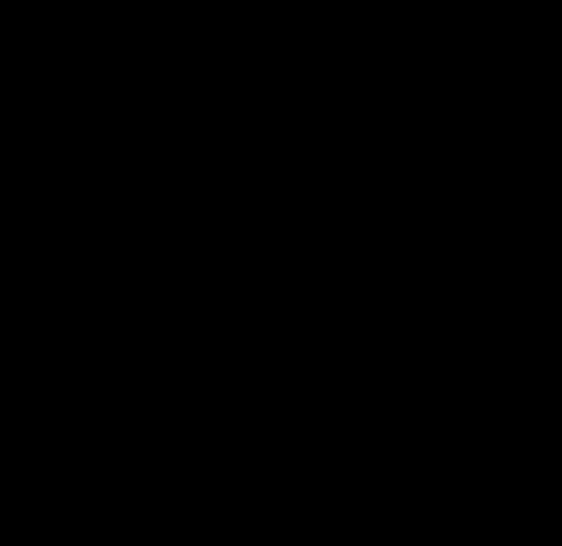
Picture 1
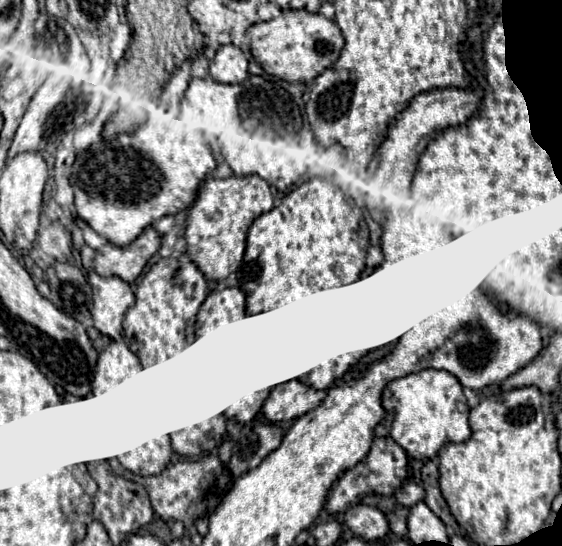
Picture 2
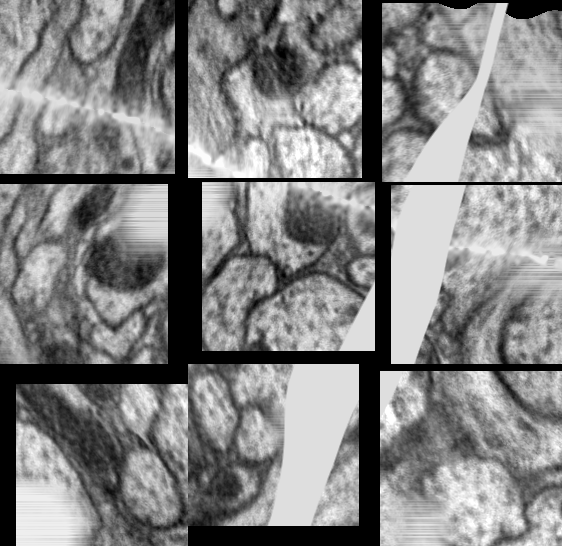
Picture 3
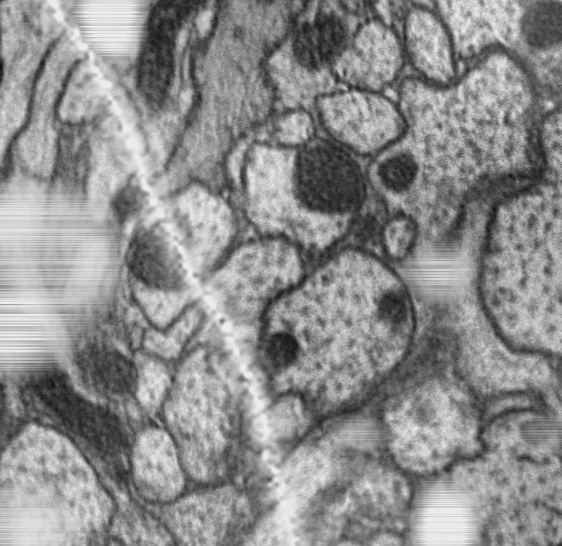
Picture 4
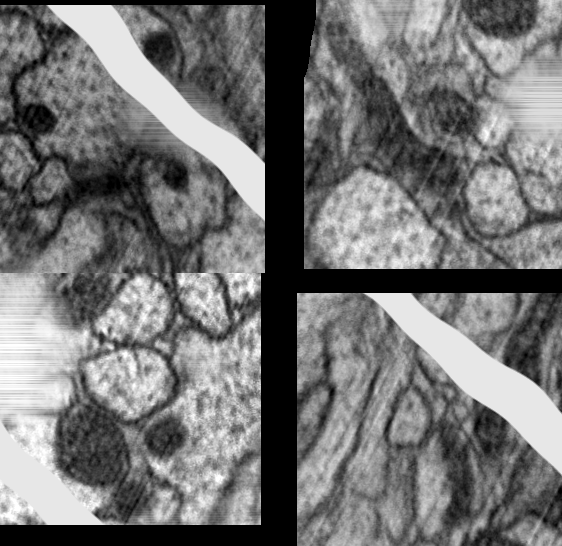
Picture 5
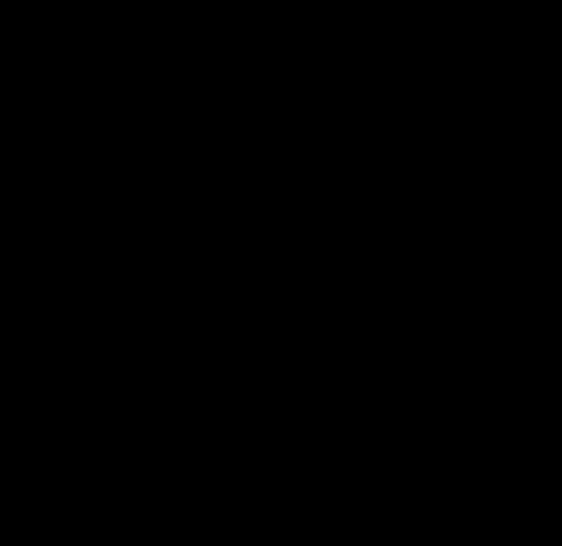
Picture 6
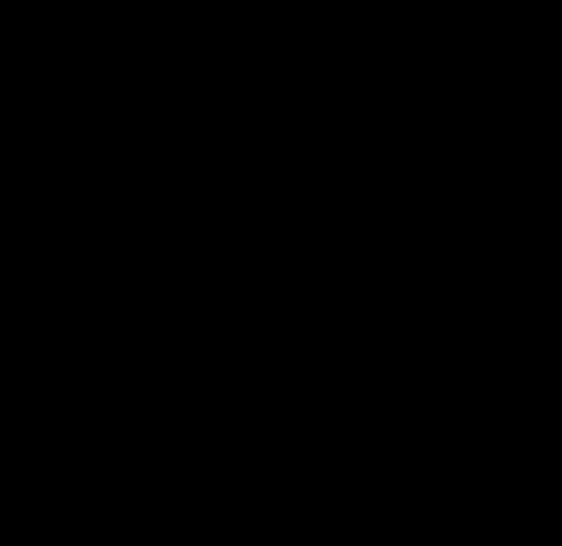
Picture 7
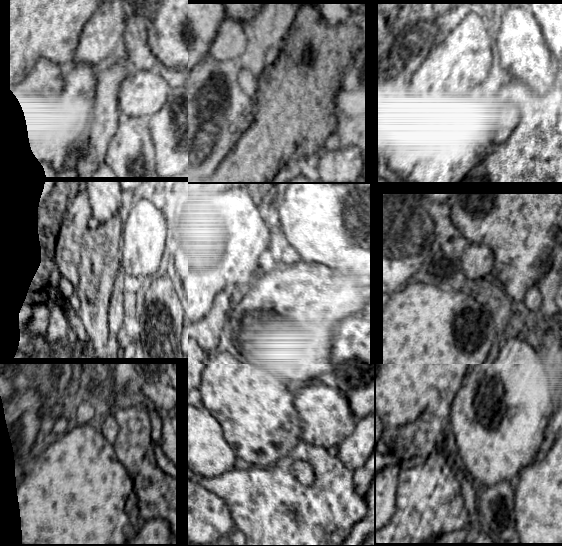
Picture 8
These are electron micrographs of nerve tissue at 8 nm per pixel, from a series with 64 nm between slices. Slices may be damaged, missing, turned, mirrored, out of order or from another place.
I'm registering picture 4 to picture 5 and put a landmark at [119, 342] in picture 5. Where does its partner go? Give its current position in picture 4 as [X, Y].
[353, 85]

